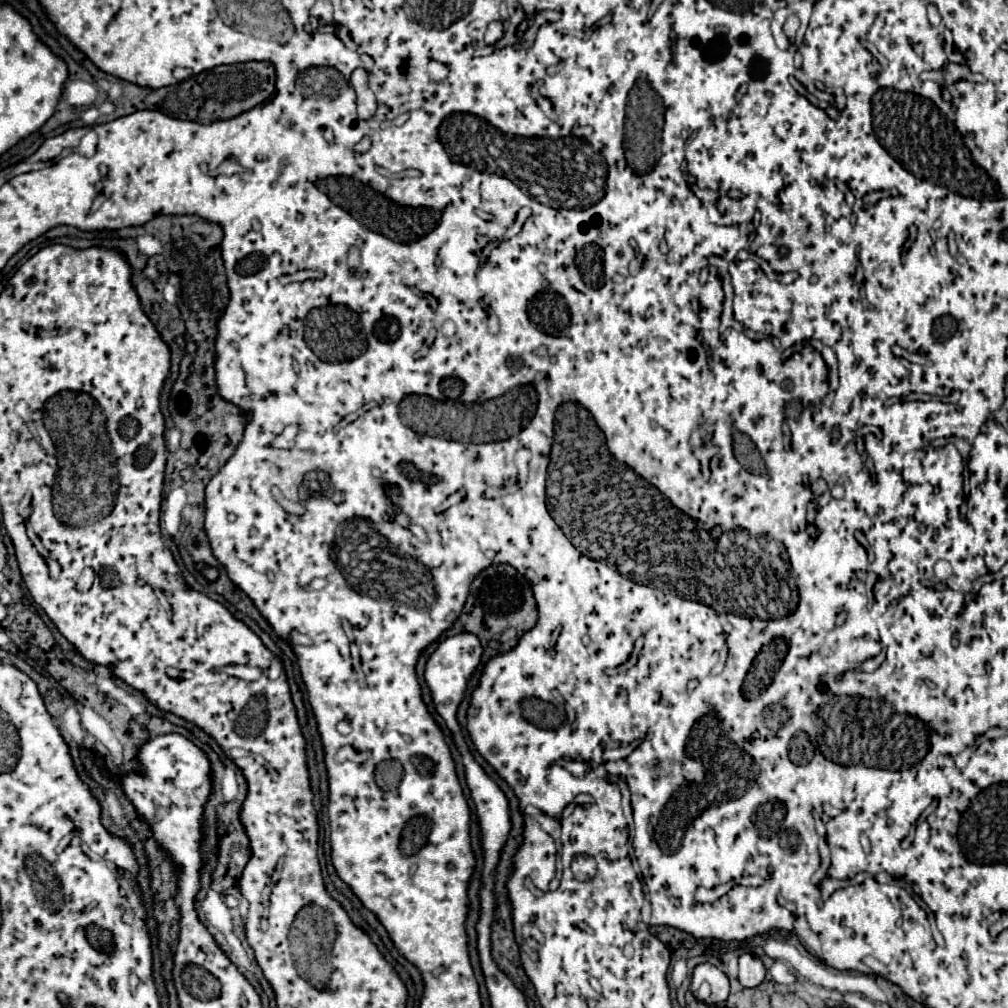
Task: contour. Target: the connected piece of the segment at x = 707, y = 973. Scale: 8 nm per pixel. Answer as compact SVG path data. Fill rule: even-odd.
M701 963L701 965L695 967L691 987L693 987L693 995L697 999L703 999L709 1005L711 1003L721 1003L729 995L729 979L727 979L727 975L721 969L717 969L715 965L711 965L711 963ZM703 983L707 983L711 987L709 997L699 997L699 989L701 989Z

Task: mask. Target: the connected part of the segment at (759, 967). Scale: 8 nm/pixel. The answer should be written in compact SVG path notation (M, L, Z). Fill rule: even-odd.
M751 953L739 957L739 981L743 987L757 987L765 979L763 961Z

